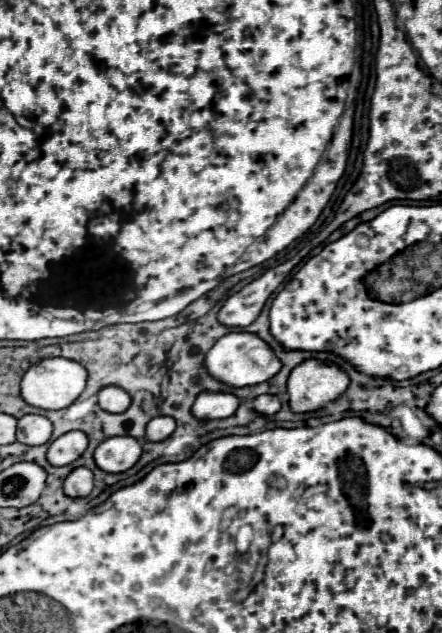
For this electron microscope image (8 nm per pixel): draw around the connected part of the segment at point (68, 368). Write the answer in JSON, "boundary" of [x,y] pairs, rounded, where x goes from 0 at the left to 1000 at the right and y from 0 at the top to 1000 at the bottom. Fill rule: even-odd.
{"boundary":[[[122,564],[122,567],[95,567],[90,573],[72,577],[54,596],[50,596],[50,630],[86,646],[145,646],[158,637],[167,637],[181,621],[195,611],[199,586],[149,564]]]}

